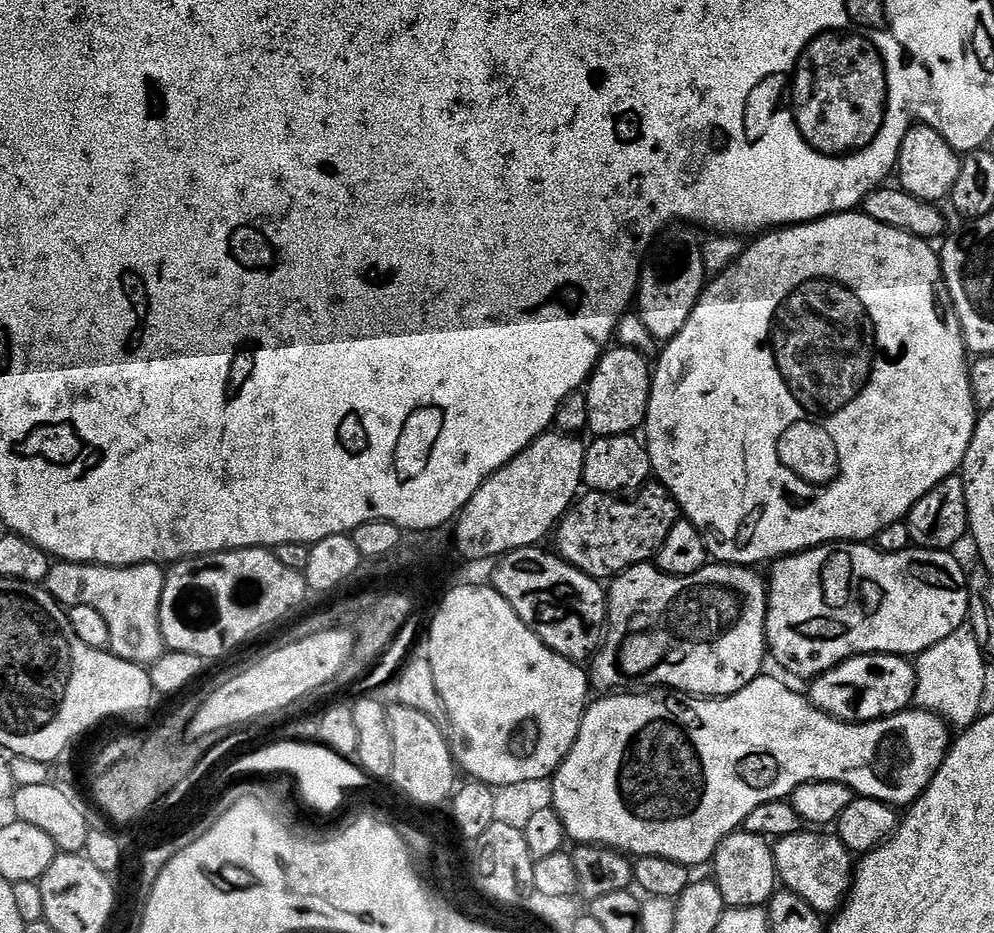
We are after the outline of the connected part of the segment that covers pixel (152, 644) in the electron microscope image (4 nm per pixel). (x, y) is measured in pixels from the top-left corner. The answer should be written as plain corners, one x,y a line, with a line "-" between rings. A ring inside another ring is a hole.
53,563
46,587
61,606
69,609
90,606
110,626
112,655
132,664
151,666
166,652
160,633
160,603
166,572
158,564
135,564
133,568
111,568
105,564

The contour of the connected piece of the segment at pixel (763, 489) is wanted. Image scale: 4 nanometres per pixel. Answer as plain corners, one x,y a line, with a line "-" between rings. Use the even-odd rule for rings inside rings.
853,210
838,212
835,216
826,216
822,220
813,220
807,224
789,226
783,230
772,230
759,238
753,239
749,244
752,245
745,252
743,249
735,257
731,266
725,268
722,274
713,279
716,280
713,284
711,281
705,287
699,302
694,306
694,310
686,322
686,326
682,326
679,334
663,345
662,351
655,361
657,364
654,364
652,393
648,403
648,418
644,421
642,432
643,435
648,435
646,447
652,459
652,471
655,479
672,493
672,497
680,506
681,513
704,535
709,557
721,564
760,566
756,564
766,563
765,565
767,565
769,562
779,560
782,556
790,556
794,552
804,552
808,548
818,548
837,542
868,542
879,536
881,530
886,526
904,520
913,506
927,492
934,490
934,486
938,486
946,477
957,475
961,471
964,455
968,453
968,447
976,429
978,405
973,396
970,358
967,345
964,342
963,331
946,324
943,320
943,314
940,313
939,306
936,305
936,287
940,284
940,276
942,280
942,268
940,272
940,260
936,257
936,252
932,249
933,245
929,241
921,240
918,236
903,232
901,228
886,226
882,222
864,215
863,211

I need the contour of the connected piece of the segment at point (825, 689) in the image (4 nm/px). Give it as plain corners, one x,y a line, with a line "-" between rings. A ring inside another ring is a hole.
873,654
871,656
853,656
844,661
837,668
823,672
811,681
812,692
810,699
816,707
838,720
849,722
867,722
869,720
883,720
885,716
894,716
897,712
905,711
913,703
913,696
917,688
917,669
911,659
891,654

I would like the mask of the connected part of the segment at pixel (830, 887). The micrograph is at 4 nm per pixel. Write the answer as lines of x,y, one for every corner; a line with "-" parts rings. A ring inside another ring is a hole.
802,830
798,834
781,836
775,841
772,853
776,859
776,870
783,887
798,894
814,910
821,914
832,914
841,907
852,886
854,856
835,834
823,836
820,830

